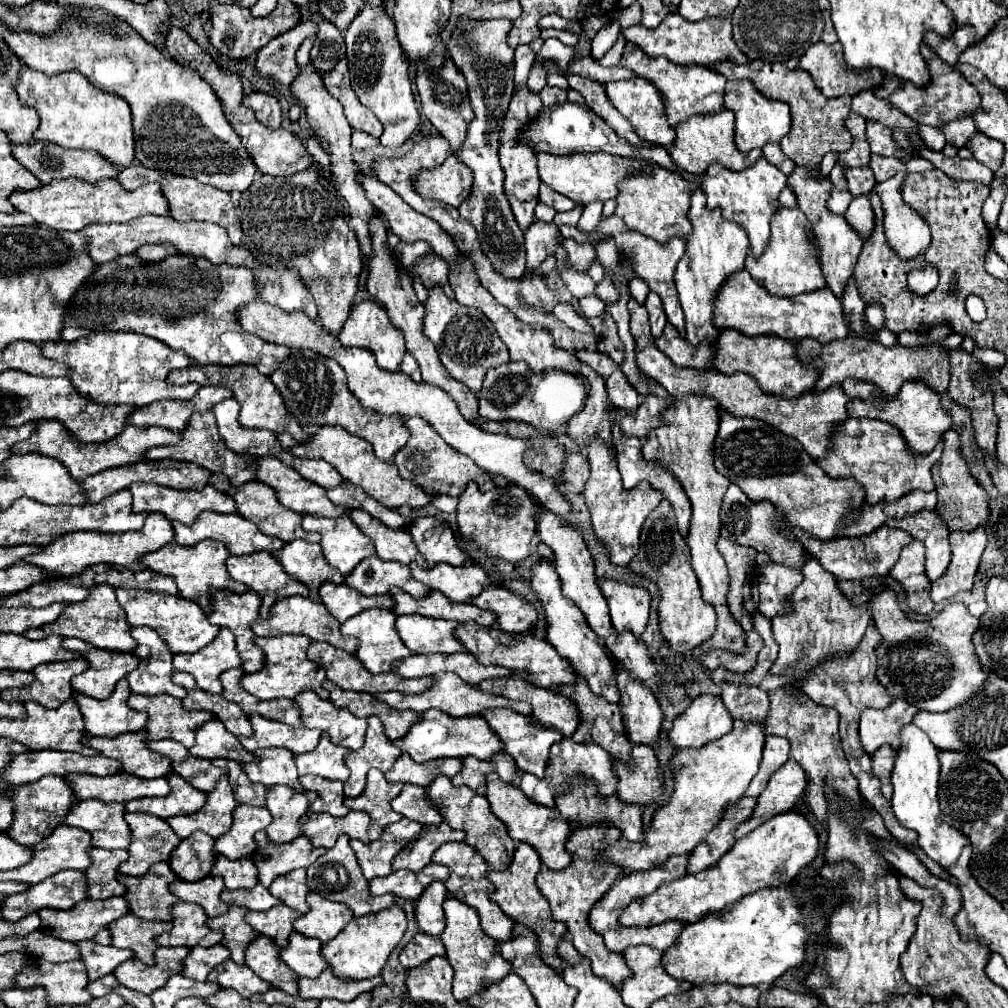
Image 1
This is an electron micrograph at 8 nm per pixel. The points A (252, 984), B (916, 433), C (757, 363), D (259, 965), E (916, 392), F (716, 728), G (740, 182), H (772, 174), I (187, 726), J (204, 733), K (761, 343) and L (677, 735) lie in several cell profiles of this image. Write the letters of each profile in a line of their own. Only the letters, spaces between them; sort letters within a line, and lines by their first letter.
A
B E
C K
D
F L
G H
I
J

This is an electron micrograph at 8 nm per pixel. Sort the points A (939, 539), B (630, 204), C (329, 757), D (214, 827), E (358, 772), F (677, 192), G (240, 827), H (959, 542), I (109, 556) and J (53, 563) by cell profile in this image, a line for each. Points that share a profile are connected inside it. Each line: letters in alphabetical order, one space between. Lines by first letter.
A
B F
C
D
E
G
H
I J

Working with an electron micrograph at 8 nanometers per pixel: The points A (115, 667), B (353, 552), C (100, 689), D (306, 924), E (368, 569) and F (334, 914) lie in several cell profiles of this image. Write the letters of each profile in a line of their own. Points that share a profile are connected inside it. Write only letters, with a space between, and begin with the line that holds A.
A C
B
D F
E

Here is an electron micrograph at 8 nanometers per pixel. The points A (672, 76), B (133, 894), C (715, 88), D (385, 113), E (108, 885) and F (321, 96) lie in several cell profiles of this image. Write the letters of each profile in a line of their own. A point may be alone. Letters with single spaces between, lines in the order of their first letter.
A C
B
D
E
F

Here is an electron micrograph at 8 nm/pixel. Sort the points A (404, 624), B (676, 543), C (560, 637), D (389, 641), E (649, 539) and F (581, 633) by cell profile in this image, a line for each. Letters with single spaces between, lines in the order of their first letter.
A
B E
C F
D

